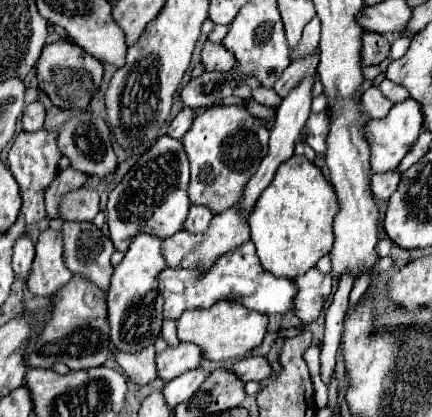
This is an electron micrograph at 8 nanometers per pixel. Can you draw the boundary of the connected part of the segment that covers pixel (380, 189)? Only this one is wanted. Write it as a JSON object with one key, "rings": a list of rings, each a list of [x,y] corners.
{"rings":[[[387,172],[387,174],[373,174],[371,176],[371,194],[375,194],[377,200],[389,200],[393,190],[399,184],[399,174],[397,172]]]}

